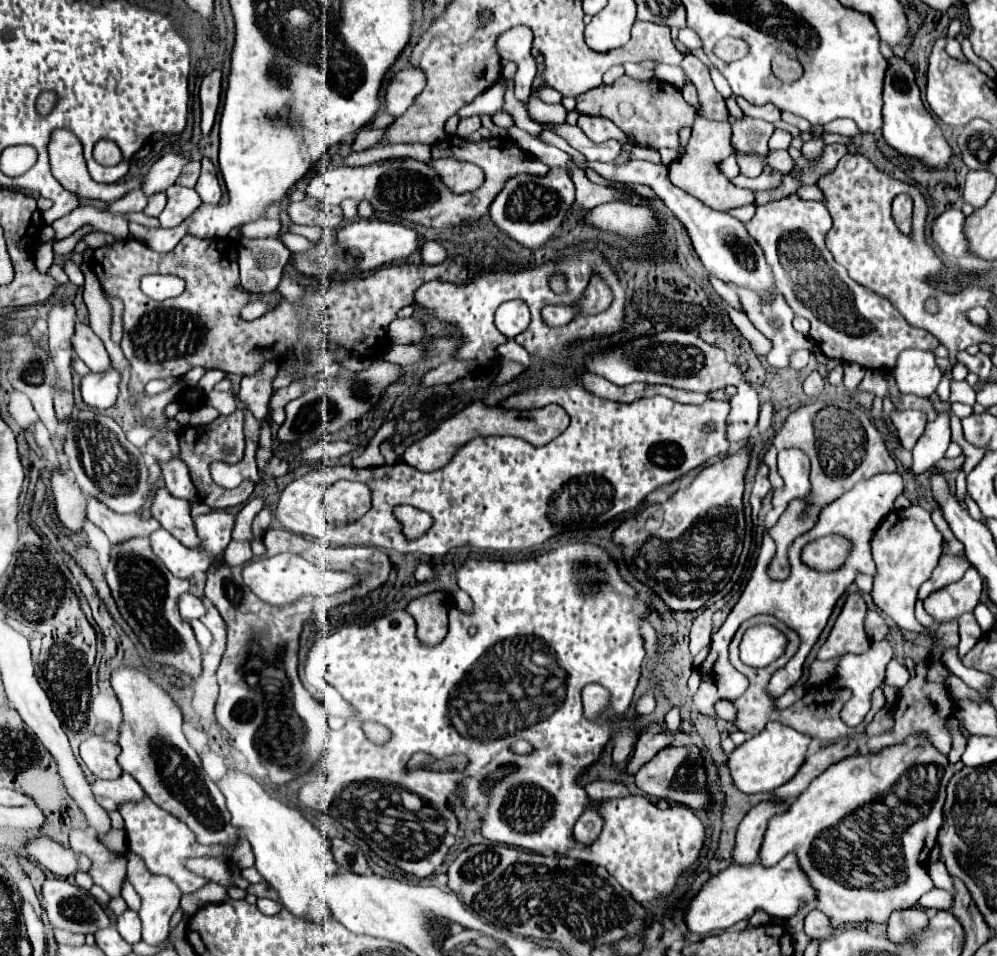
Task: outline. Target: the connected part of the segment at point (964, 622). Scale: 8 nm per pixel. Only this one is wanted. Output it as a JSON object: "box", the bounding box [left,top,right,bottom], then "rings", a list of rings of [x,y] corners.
{"box":[957,614,981,660],"rings":[[[965,614],[959,618],[959,636],[961,636],[961,642],[957,646],[957,652],[959,652],[959,660],[963,660],[963,656],[977,644],[977,640],[981,638],[981,628],[975,620],[973,614]]]}

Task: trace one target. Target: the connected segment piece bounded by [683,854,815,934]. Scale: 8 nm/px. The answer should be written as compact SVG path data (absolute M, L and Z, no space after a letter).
M789 854L771 868L763 868L761 864L749 864L749 866L733 864L721 870L719 874L711 876L701 886L701 890L691 898L683 920L693 934L709 934L713 930L725 930L739 920L747 920L757 910L765 910L771 916L791 918L799 910L801 900L813 900L813 898L815 890L801 872L795 856Z

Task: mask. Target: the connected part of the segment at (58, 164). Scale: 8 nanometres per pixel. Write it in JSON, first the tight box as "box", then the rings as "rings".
{"box":[49,130,141,202],"rings":[[[55,130],[51,136],[51,146],[49,146],[49,158],[51,158],[51,170],[53,176],[61,182],[63,188],[71,190],[73,194],[77,194],[79,198],[97,198],[97,200],[105,200],[105,202],[113,202],[121,196],[125,196],[129,190],[139,188],[141,180],[129,180],[129,182],[115,182],[115,184],[99,184],[93,182],[87,166],[85,166],[85,158],[83,158],[83,146],[77,140],[75,134],[67,132],[67,130]]]}

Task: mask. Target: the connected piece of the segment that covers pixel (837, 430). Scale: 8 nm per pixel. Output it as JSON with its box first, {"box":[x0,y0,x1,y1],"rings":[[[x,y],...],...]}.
{"box":[763,402,895,580],"rings":[[[815,402],[797,408],[787,416],[763,458],[763,462],[769,466],[769,480],[773,488],[781,488],[784,485],[777,469],[777,454],[779,450],[786,448],[799,448],[809,456],[811,491],[805,500],[792,500],[775,524],[775,528],[769,530],[769,536],[777,544],[777,552],[767,568],[767,574],[775,580],[785,580],[789,576],[787,548],[797,536],[815,526],[815,518],[819,516],[819,510],[823,506],[849,492],[859,480],[867,480],[881,472],[895,472],[895,462],[885,448],[885,440],[867,416],[867,410],[863,410],[855,402],[849,402],[845,408],[837,404],[825,406],[823,402]]]}

